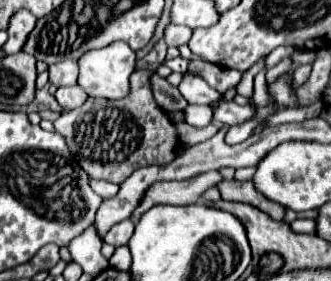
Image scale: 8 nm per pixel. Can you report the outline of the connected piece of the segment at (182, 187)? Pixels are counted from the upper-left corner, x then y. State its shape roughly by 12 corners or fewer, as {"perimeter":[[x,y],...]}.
{"perimeter":[[212,170],[144,192],[134,222],[156,204],[194,204],[222,176]]}

